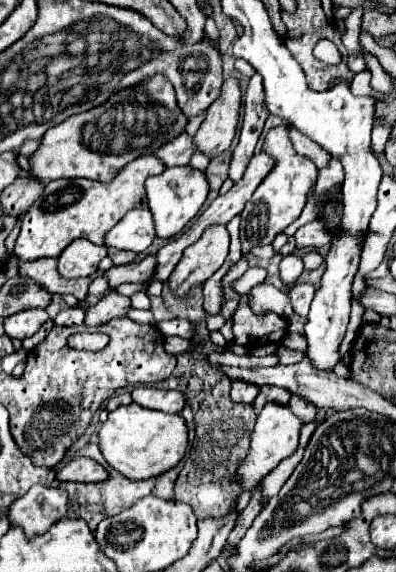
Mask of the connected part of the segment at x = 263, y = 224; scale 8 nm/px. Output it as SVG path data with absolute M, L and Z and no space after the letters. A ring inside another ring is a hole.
M278 126L278 128L270 130L262 150L266 154L270 154L276 160L276 164L274 164L272 172L264 178L264 182L256 188L256 192L252 194L252 198L248 200L248 204L242 210L242 214L248 214L252 218L252 220L244 220L244 230L240 226L242 252L246 250L246 254L254 246L272 244L276 234L284 232L286 226L290 226L300 216L300 212L302 212L302 208L304 208L304 204L308 200L308 192L314 188L316 176L318 176L318 168L314 166L314 162L308 160L306 156L296 154L296 150L292 148L286 126Z

